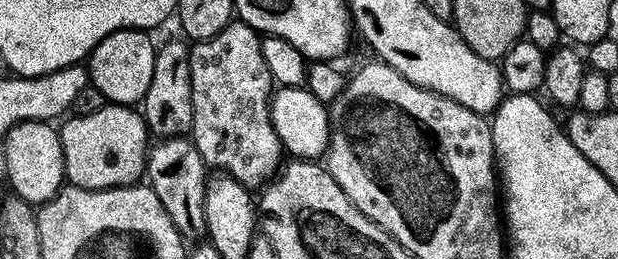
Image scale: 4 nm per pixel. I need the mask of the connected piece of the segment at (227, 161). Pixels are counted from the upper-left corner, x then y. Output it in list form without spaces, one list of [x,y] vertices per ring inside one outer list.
[[[233,20],[217,35],[194,41],[189,51],[193,109],[191,139],[194,147],[198,149],[206,167],[227,174],[250,188],[264,187],[278,173],[283,162],[283,147],[273,127],[271,109],[275,81],[263,56],[262,39],[262,35],[247,23]]]

